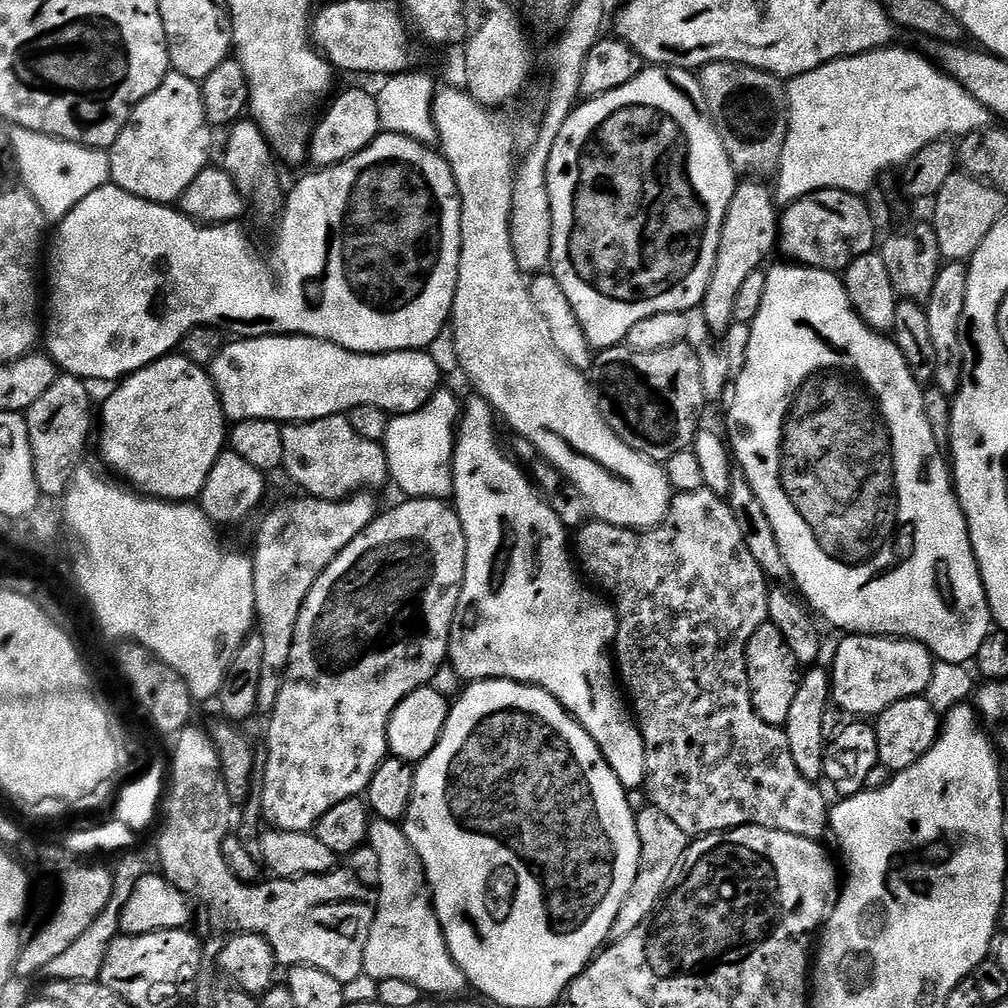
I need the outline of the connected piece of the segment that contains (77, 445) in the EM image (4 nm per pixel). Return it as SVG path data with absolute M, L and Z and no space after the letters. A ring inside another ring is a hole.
M61 375L54 386L50 386L50 390L46 390L46 394L42 394L42 398L27 410L34 478L40 487L41 497L63 497L74 474L82 467L83 460L80 459L84 456L84 446L88 442L88 434L94 430L94 412L92 416L88 388L89 385L77 377Z

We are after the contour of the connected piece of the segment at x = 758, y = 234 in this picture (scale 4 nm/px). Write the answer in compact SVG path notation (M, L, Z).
M748 178L737 183L734 198L730 198L730 206L726 210L726 218L722 222L722 234L718 242L718 254L714 262L714 270L710 274L710 286L706 286L702 313L704 324L718 338L733 324L732 314L734 301L742 282L754 270L765 263L768 252L775 253L778 248L780 221L778 204L774 192L767 183L756 178Z

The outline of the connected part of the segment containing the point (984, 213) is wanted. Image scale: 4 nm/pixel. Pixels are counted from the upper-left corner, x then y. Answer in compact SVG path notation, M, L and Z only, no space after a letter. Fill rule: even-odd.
M957 170L950 178L946 178L942 190L938 190L934 197L935 204L936 209L932 212L930 223L938 234L941 257L948 262L971 261L978 246L982 246L986 234L994 230L998 218L1002 218L1006 210L1006 198L998 189L983 180L977 180L975 176L970 176L963 170Z

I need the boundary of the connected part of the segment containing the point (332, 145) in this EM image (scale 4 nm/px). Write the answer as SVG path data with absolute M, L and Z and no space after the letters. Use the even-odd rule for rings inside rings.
M348 88L325 110L324 117L311 129L308 160L316 163L313 165L317 169L341 164L354 158L354 154L366 150L366 146L370 146L370 142L374 142L381 132L375 95L364 88Z

